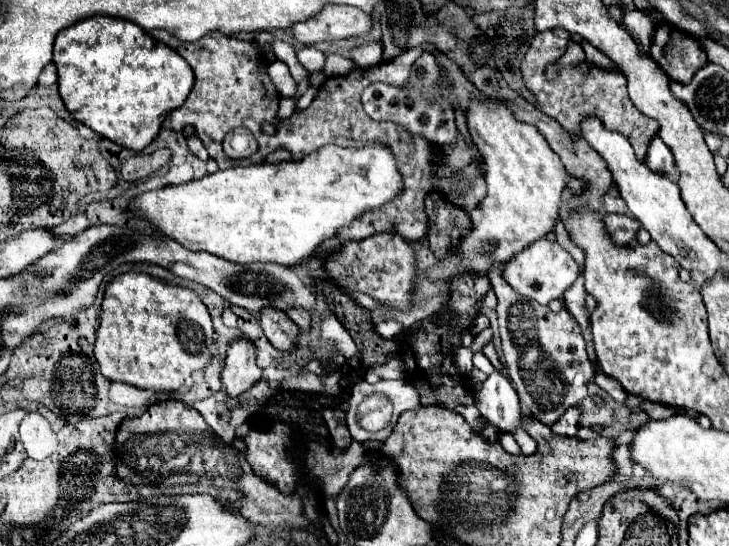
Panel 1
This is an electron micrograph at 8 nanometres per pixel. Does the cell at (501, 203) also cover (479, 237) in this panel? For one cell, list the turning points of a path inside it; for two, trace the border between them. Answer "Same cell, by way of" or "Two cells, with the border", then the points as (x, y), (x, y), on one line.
Same cell, by way of (496, 224)

